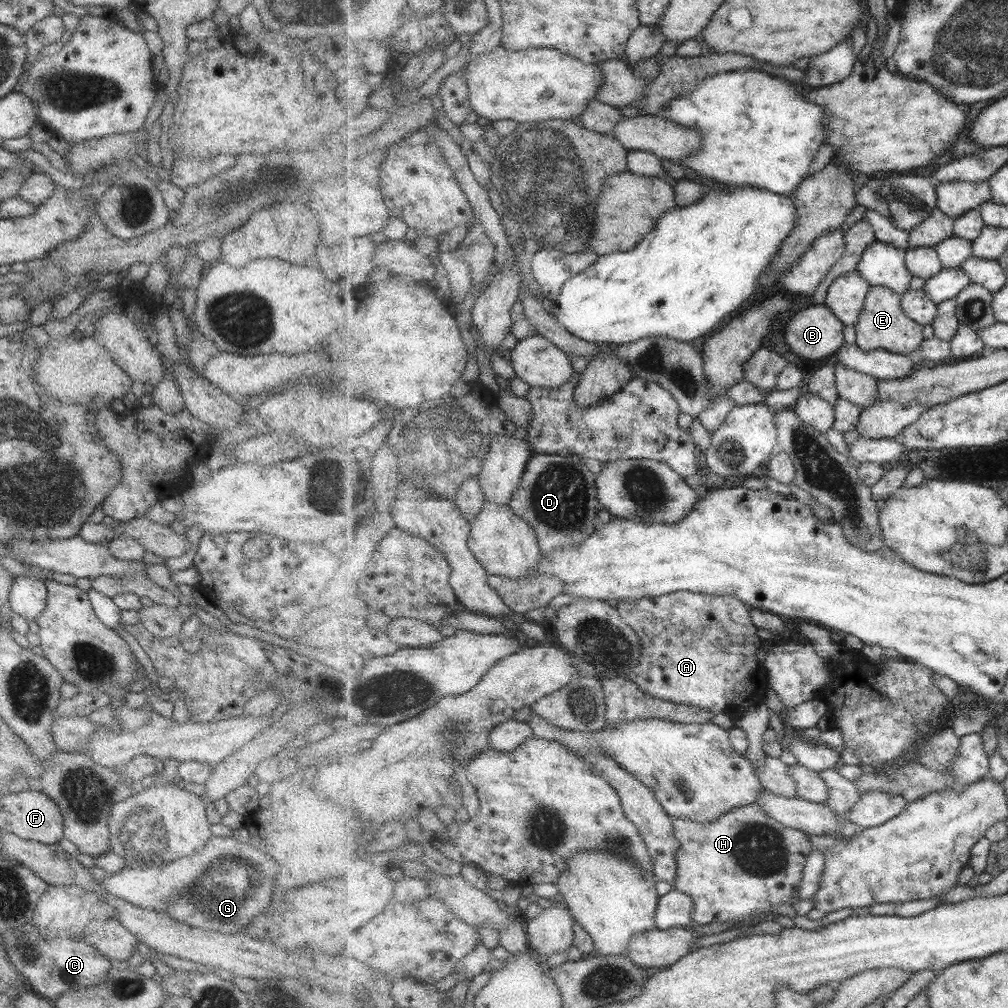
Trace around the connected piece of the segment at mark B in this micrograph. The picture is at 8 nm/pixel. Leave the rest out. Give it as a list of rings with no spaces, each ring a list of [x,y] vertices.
[[[811,305],[791,318],[785,340],[800,357],[811,360],[827,358],[845,344],[843,325],[828,306]]]

